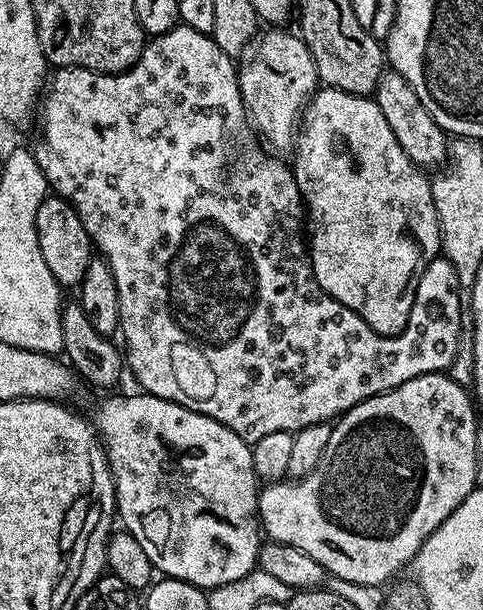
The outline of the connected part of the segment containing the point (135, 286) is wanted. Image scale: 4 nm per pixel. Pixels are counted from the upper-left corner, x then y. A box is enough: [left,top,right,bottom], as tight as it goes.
[33,24,461,444]

